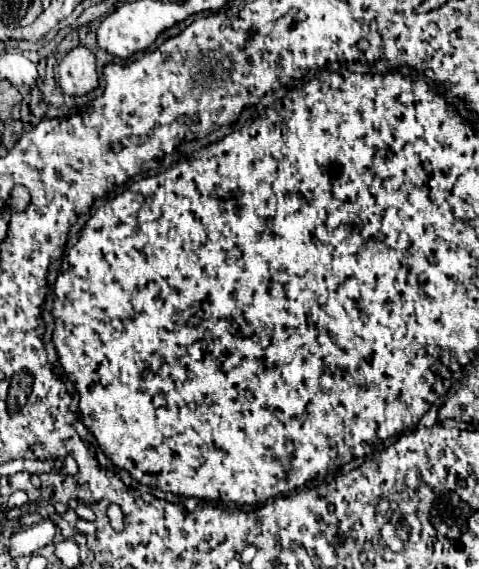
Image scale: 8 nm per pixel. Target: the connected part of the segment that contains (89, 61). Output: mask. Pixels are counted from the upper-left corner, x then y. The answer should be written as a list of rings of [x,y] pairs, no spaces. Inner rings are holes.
[[[73,48],[59,64],[59,84],[69,96],[85,96],[97,88],[95,56],[85,48]]]

